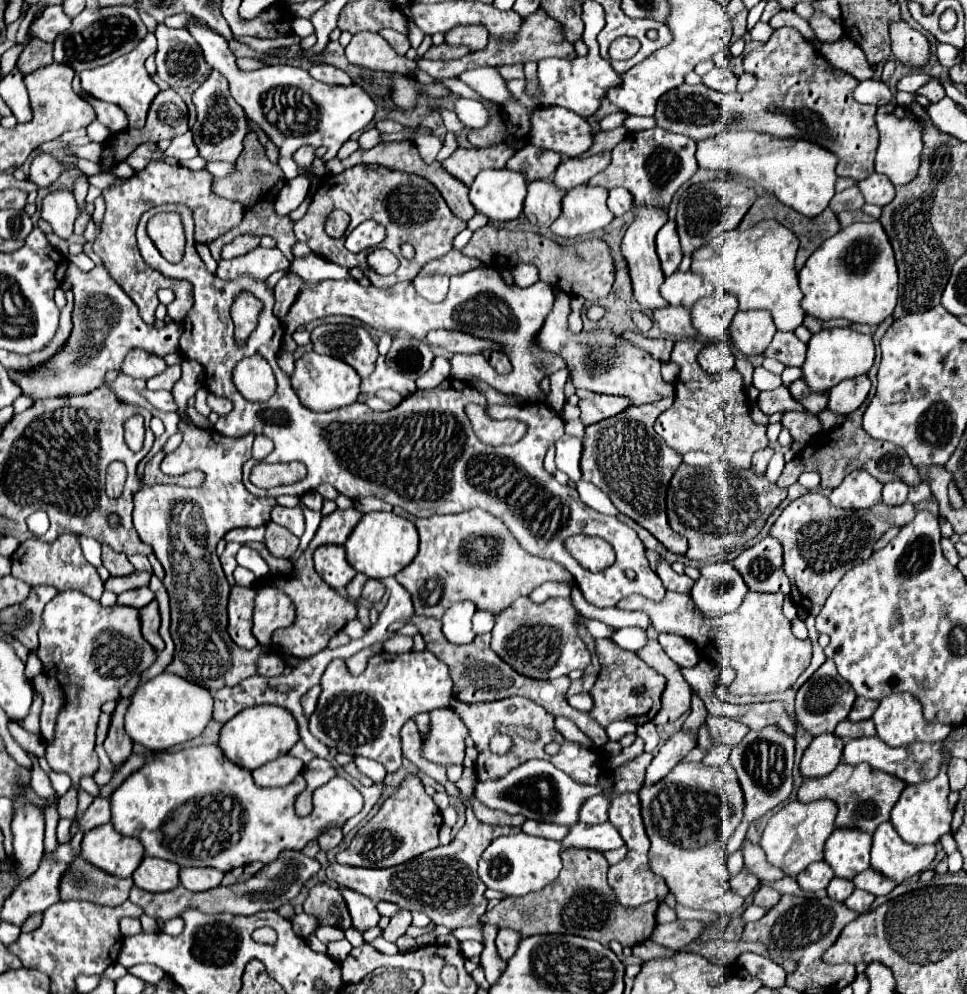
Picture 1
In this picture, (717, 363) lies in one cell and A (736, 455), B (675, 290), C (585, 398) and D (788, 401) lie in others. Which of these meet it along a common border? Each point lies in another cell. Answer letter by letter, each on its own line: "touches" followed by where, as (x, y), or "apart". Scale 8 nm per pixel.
A: touches (705, 369)
B: apart
C: apart
D: apart

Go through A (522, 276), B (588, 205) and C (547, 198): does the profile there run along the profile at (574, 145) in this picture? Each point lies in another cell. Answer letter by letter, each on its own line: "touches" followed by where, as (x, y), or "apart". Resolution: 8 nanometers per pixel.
A: apart
B: apart
C: apart

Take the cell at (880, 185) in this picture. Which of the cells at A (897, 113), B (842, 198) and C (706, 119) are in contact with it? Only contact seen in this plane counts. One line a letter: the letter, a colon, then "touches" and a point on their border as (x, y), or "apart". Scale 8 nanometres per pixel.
A: touches (886, 177)
B: touches (861, 192)
C: touches (865, 177)

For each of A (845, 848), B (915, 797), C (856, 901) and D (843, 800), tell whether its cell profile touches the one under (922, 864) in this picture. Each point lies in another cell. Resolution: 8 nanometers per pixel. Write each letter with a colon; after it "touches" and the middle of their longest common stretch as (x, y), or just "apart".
A: touches (870, 850)
B: touches (907, 841)
C: apart
D: touches (879, 825)

